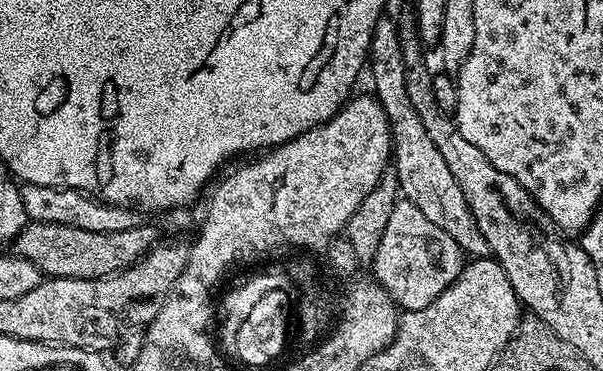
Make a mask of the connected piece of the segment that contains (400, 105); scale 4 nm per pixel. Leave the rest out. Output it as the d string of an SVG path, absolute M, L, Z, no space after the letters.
M383 16L372 32L368 74L369 70L374 77L373 93L390 121L392 168L398 173L401 197L411 201L438 228L448 232L467 255L474 258L487 257L490 249L472 216L470 205L464 200L464 192L460 192L460 184L452 177L452 172L448 172L448 164L444 164L444 156L440 156L440 148L432 144L416 108L412 108L412 100L408 100L404 52L400 52L398 23L393 17Z

